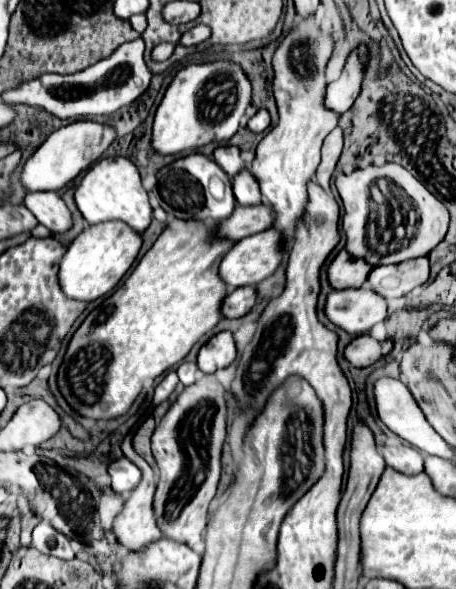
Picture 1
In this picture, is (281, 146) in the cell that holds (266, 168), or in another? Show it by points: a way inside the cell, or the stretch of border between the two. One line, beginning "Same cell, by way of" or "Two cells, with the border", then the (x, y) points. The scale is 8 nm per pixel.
Same cell, by way of (277, 157)

